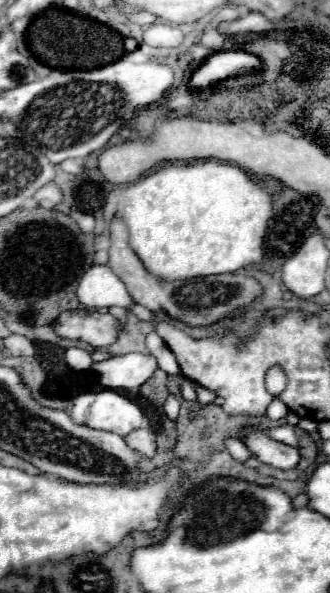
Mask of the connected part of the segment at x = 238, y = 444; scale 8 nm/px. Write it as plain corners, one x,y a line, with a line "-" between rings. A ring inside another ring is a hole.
227,438
227,440
225,440
225,448
227,448
227,452
229,452
235,460
239,460
239,462
243,462
243,460
247,460
247,458
251,456
249,448
247,448
239,438

